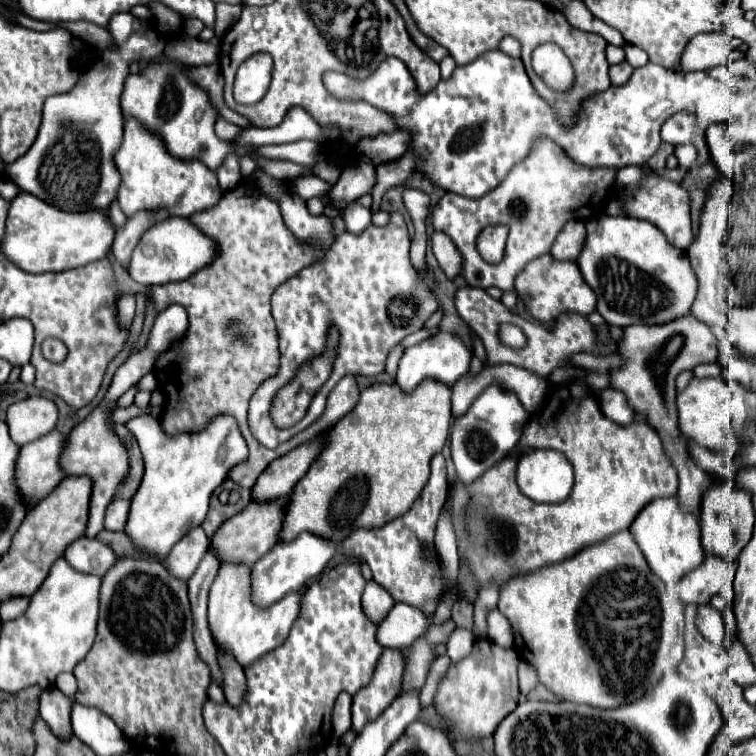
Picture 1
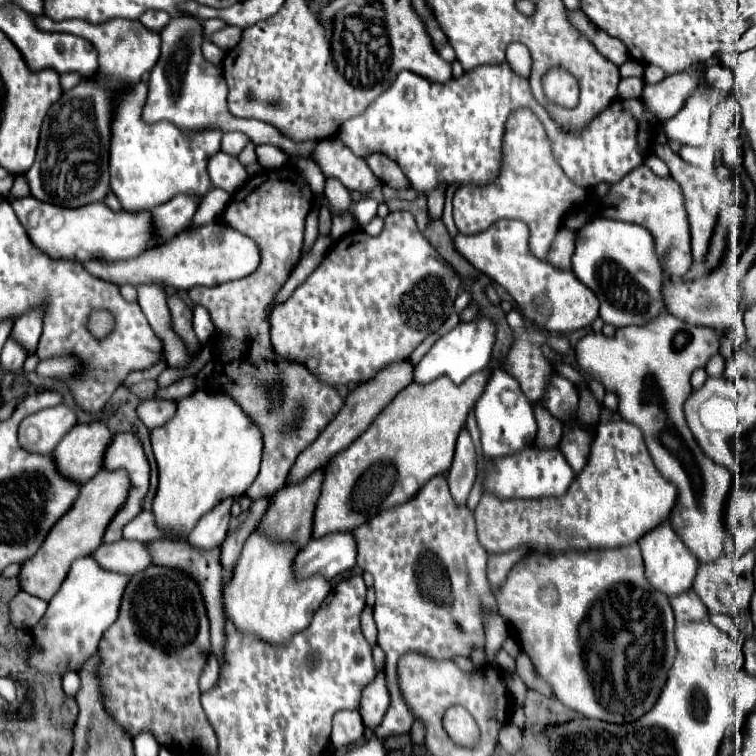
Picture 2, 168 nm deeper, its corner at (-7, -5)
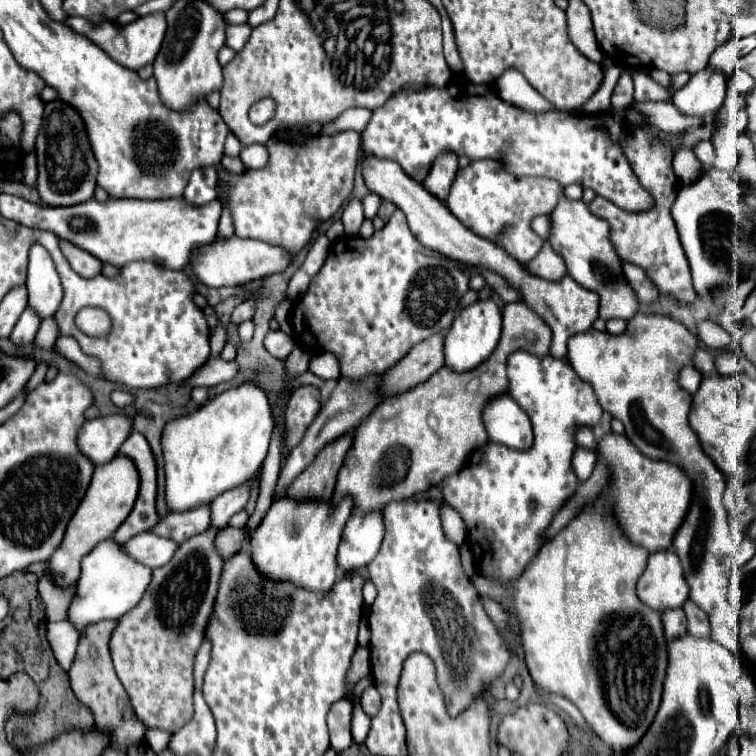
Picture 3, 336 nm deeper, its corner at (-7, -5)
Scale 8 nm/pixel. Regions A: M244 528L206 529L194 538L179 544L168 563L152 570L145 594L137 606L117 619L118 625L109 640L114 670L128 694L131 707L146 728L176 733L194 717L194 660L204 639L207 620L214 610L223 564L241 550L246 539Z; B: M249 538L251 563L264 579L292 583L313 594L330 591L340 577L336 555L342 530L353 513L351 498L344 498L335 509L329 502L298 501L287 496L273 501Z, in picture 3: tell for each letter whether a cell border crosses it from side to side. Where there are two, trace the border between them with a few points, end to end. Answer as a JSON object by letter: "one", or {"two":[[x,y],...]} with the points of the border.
{"A":{"two":[[218,530],[212,543],[214,549],[225,561]]},"B":"one"}

